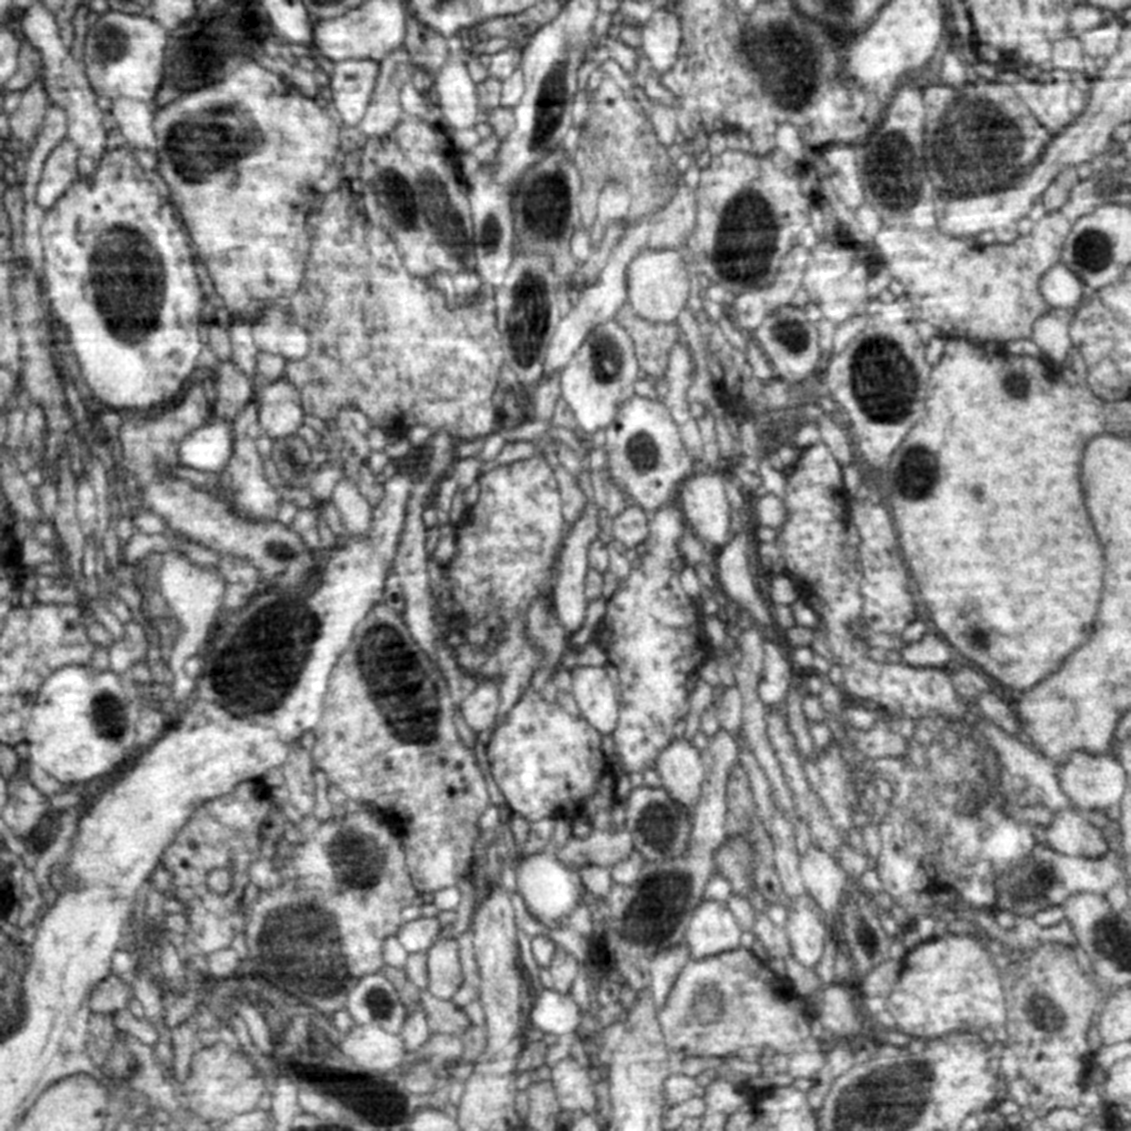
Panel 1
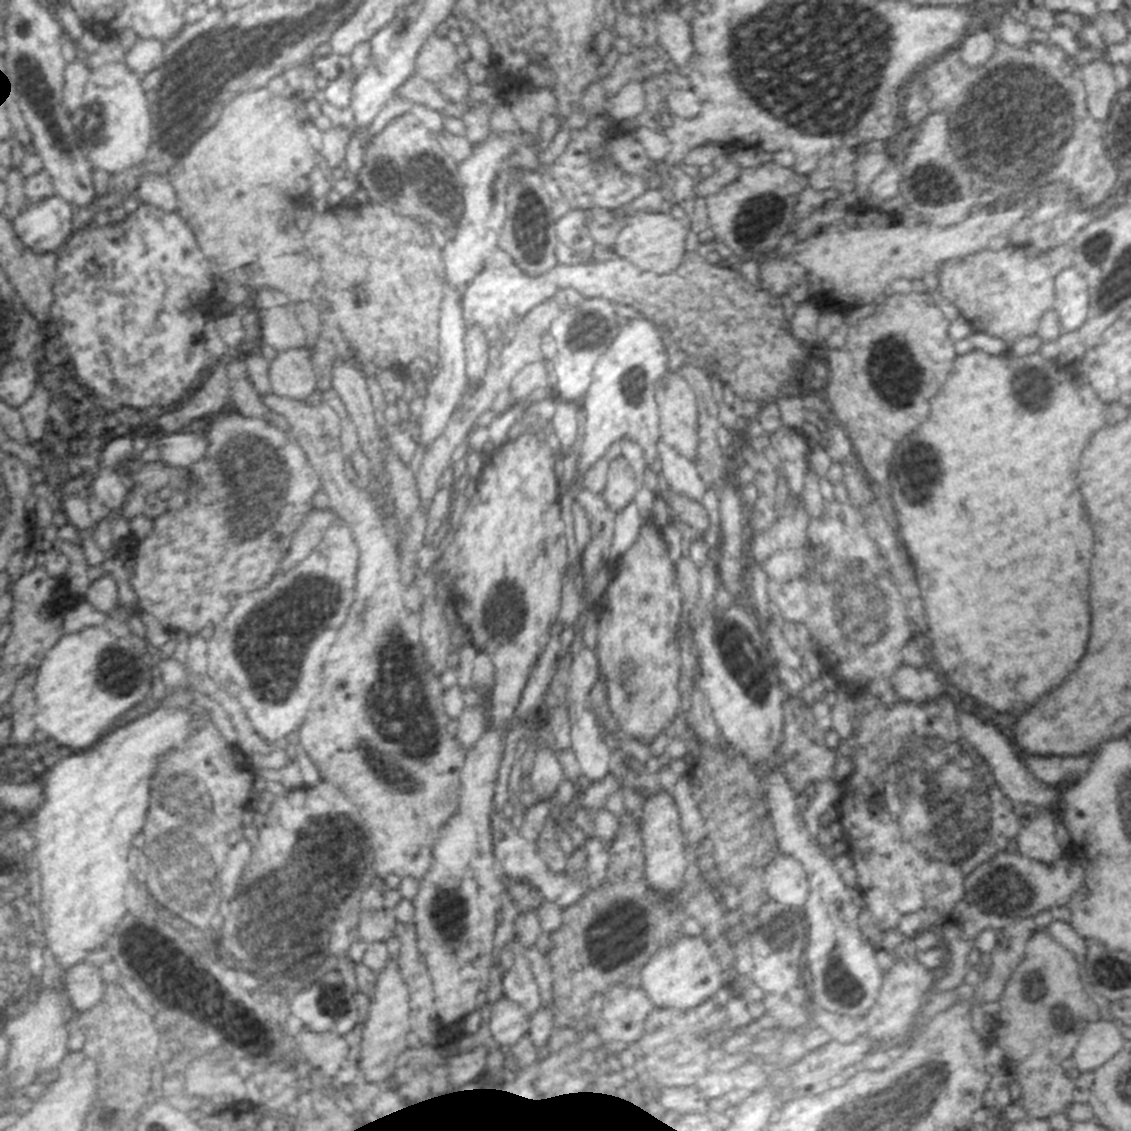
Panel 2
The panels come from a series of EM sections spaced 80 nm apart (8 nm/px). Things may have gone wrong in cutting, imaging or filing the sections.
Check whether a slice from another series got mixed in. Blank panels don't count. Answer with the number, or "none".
none

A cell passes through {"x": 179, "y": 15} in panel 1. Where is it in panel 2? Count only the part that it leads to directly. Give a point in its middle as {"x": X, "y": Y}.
{"x": 145, "y": 55}

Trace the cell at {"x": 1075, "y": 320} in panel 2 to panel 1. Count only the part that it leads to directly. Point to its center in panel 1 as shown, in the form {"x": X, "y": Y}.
{"x": 1062, "y": 290}

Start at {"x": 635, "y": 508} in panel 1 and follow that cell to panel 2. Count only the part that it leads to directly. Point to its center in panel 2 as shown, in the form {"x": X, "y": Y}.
{"x": 619, "y": 487}

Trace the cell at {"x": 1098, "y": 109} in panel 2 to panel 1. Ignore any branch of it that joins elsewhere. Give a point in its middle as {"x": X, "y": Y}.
{"x": 1047, "y": 97}

